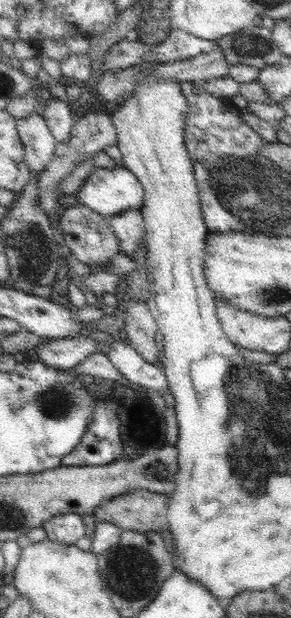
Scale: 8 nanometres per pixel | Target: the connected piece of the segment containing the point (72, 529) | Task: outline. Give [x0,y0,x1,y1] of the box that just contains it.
[41,513,85,545]

